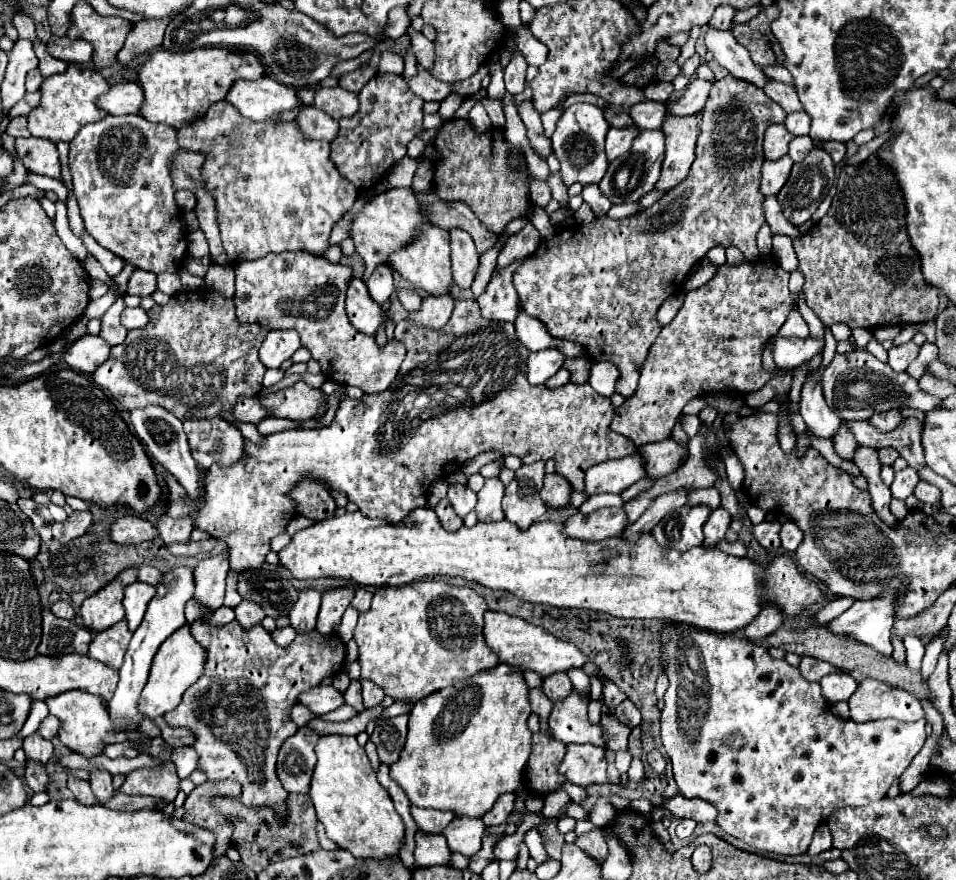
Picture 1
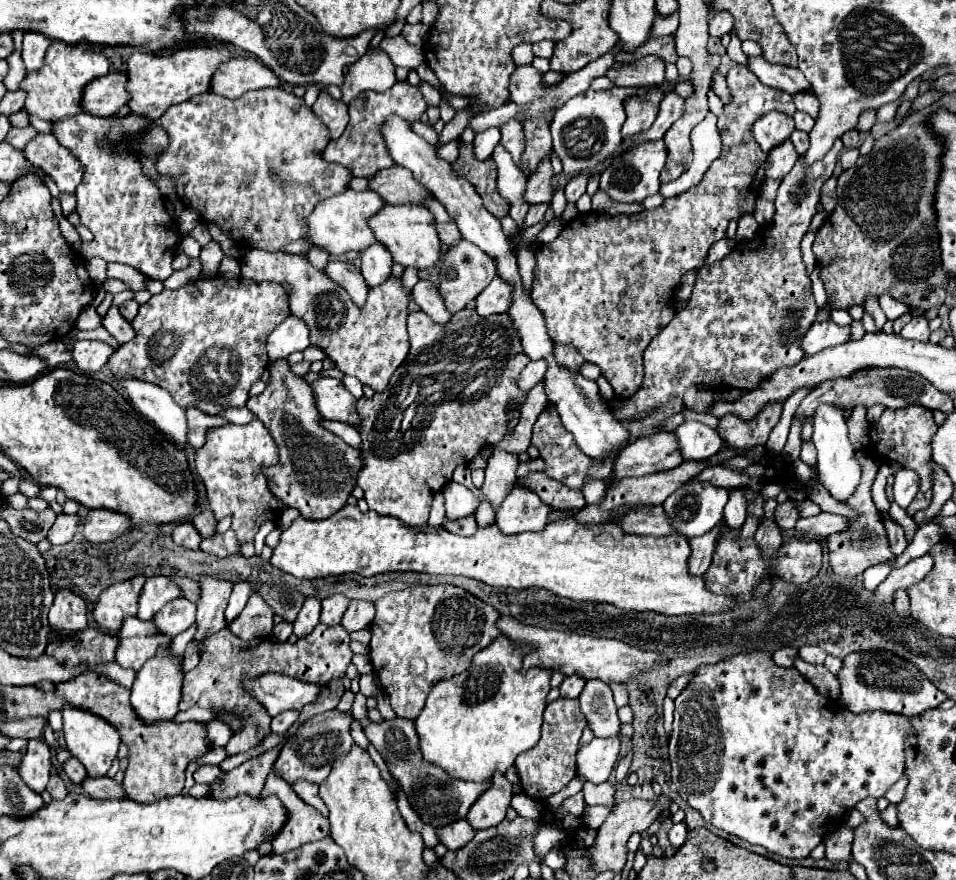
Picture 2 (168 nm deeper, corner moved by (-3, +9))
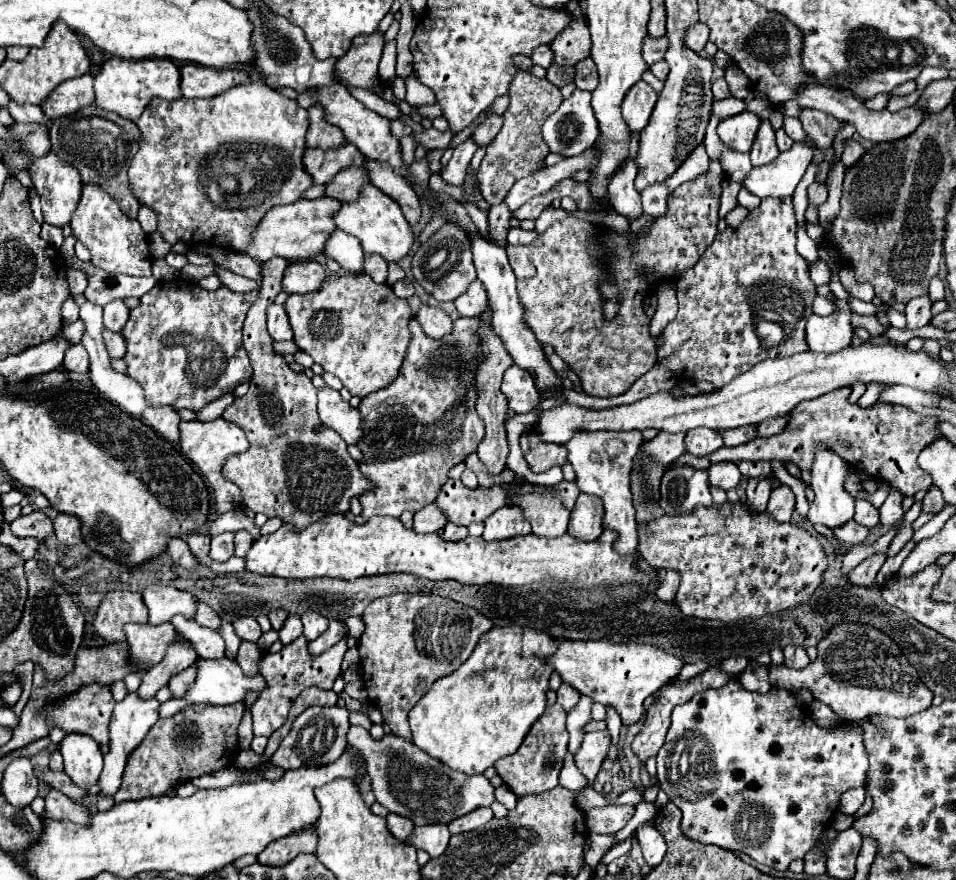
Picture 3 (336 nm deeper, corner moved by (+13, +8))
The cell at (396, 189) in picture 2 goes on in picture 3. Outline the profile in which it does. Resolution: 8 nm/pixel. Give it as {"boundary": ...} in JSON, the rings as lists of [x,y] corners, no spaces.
{"boundary":[[[346,168],[340,174],[336,174],[332,182],[326,184],[326,196],[344,202],[354,202],[360,198],[362,186],[368,182],[370,178],[366,168]]]}

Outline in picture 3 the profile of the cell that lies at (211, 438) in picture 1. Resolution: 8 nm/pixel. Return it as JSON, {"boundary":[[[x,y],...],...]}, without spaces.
{"boundary":[[[148,406],[144,410],[144,420],[162,438],[166,438],[170,444],[174,444],[174,446],[180,444],[180,432],[178,432],[180,416],[178,416],[178,412],[174,408],[168,408],[168,406]]]}

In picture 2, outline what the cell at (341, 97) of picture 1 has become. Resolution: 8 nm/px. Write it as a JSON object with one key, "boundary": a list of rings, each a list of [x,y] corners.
{"boundary":[[[368,49],[362,59],[348,67],[342,87],[342,101],[350,103],[360,91],[386,91],[396,83],[396,67],[382,49]]]}

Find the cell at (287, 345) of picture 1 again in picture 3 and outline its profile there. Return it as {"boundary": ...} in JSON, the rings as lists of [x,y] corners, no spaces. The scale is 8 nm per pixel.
{"boundary":[[[272,304],[268,308],[268,332],[272,336],[272,340],[292,340],[294,334],[292,334],[292,328],[288,324],[288,316],[286,316],[286,310],[284,306],[278,306],[278,304]]]}

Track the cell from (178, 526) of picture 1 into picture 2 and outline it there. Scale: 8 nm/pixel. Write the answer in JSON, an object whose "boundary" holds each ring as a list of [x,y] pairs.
{"boundary":[[[182,523],[182,525],[176,525],[174,527],[174,533],[172,533],[172,539],[178,543],[178,545],[182,545],[182,547],[186,547],[186,549],[194,549],[194,551],[198,551],[200,549],[200,533],[192,527],[192,523]]]}

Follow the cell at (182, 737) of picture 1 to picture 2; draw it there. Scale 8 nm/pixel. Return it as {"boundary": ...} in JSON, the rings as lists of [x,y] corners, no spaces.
{"boundary":[[[214,719],[214,721],[206,723],[206,729],[208,729],[208,739],[210,739],[212,745],[216,745],[216,747],[226,747],[228,745],[232,733],[226,725],[222,725],[220,721]]]}

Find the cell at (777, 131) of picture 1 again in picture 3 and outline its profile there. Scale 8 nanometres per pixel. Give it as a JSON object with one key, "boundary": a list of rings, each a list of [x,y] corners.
{"boundary":[[[740,112],[736,116],[720,120],[718,136],[728,148],[738,152],[750,152],[758,128],[760,128],[760,116],[752,112]]]}

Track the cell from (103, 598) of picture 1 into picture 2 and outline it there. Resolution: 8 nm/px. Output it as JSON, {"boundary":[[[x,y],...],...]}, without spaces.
{"boundary":[[[136,577],[128,583],[116,583],[104,589],[104,595],[100,595],[92,613],[102,631],[116,633],[120,631],[124,617],[134,617],[138,613],[138,597],[142,593],[144,581],[144,577]]]}

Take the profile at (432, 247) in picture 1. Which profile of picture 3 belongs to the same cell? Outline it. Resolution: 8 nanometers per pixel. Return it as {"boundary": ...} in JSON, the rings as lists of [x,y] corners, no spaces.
{"boundary":[[[366,184],[362,190],[364,192],[360,194],[360,198],[356,202],[344,204],[344,208],[340,208],[334,214],[336,226],[340,230],[356,236],[362,242],[364,252],[380,254],[386,262],[400,262],[410,252],[410,248],[414,244],[414,238],[416,238],[414,230],[404,220],[404,214],[400,210],[400,206],[390,196],[386,196],[384,192],[380,192],[372,184]]]}

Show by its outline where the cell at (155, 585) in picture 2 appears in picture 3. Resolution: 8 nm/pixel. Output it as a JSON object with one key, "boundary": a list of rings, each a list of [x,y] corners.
{"boundary":[[[150,584],[142,592],[142,600],[148,608],[150,624],[168,622],[174,614],[184,614],[186,618],[194,618],[196,612],[196,598],[190,592],[182,592],[172,586]]]}

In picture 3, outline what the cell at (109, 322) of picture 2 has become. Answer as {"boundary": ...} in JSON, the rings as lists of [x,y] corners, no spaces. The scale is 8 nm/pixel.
{"boundary":[[[104,328],[104,344],[106,344],[108,354],[110,354],[112,358],[122,358],[122,356],[126,354],[124,338],[122,338],[120,334],[116,334],[116,332],[108,332],[106,328]]]}

